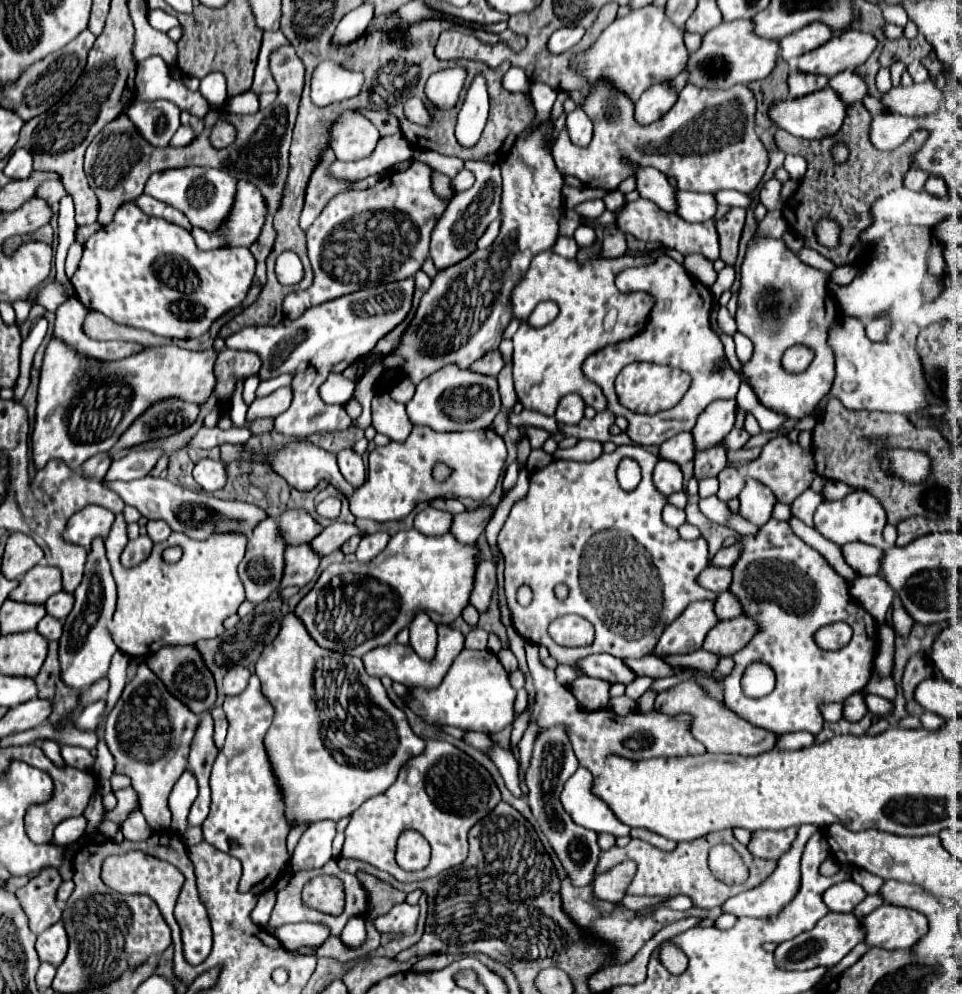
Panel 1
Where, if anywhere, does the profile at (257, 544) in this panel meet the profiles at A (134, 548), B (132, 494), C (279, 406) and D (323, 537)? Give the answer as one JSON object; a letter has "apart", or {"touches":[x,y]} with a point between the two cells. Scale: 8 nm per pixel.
{"A":"apart","B":{"touches":[253,530]},"C":"apart","D":"apart"}

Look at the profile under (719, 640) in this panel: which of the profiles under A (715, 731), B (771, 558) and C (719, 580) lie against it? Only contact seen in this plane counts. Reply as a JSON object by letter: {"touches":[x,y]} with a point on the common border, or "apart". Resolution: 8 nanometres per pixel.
{"A":"apart","B":{"touches":[753,635]},"C":"apart"}

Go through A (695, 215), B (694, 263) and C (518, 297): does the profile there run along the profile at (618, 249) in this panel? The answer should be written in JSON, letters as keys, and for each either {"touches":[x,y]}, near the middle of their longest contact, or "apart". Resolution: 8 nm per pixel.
{"A":"apart","B":"apart","C":{"touches":[610,257]}}

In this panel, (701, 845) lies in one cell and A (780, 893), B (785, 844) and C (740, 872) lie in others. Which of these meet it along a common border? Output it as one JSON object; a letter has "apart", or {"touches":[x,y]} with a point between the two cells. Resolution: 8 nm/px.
{"A":{"touches":[753,887]},"B":{"touches":[757,857]},"C":{"touches":[739,856]}}

